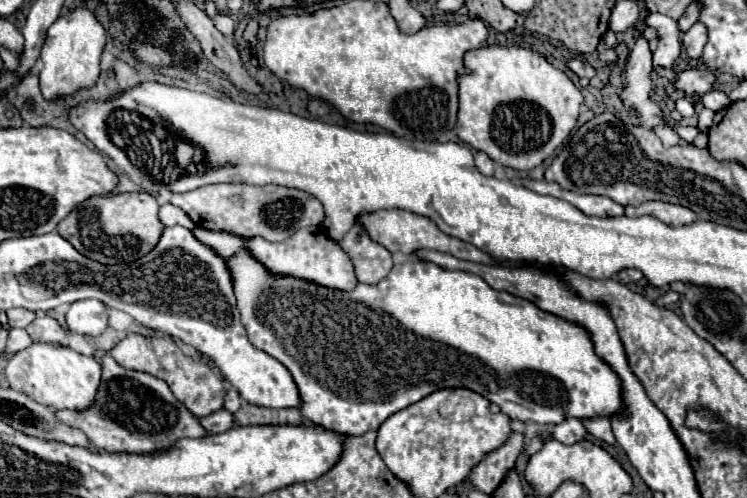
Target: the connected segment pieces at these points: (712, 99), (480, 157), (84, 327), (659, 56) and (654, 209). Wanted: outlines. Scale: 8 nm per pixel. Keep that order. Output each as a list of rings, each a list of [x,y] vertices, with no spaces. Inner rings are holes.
[[[710,90],[710,92],[706,92],[706,94],[702,96],[702,104],[704,104],[706,108],[718,112],[718,110],[722,110],[724,106],[730,104],[730,98],[728,98],[728,94],[722,92],[722,90]]]
[[[474,152],[474,160],[476,160],[476,168],[478,168],[484,176],[492,176],[492,172],[494,172],[494,162],[490,160],[490,156],[486,156],[484,152]]]
[[[78,300],[66,314],[70,332],[98,336],[108,328],[108,308],[100,300]]]
[[[648,14],[646,24],[658,32],[658,48],[654,50],[654,66],[672,68],[680,56],[680,28],[678,24],[664,14]]]
[[[650,200],[650,202],[642,202],[640,206],[626,206],[626,216],[644,216],[644,214],[650,214],[670,226],[682,226],[696,220],[696,214],[680,204]]]

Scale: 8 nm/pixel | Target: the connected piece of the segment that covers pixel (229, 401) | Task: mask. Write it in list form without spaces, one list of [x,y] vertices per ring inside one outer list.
[[[226,386],[226,402],[224,402],[224,408],[230,410],[230,412],[238,412],[242,404],[242,398],[238,396],[238,390],[234,386]]]

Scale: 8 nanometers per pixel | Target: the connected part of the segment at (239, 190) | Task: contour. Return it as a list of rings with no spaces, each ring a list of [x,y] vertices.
[[[210,184],[184,194],[172,194],[170,202],[182,208],[196,226],[206,230],[230,232],[242,238],[262,236],[268,242],[284,242],[296,230],[322,226],[326,212],[318,198],[308,192],[284,186],[248,186],[248,184]]]

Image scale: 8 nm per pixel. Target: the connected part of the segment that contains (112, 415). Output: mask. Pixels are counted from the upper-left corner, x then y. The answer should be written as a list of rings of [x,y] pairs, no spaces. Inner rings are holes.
[[[108,352],[102,358],[102,384],[96,396],[96,402],[84,410],[84,412],[70,412],[70,410],[58,410],[56,412],[58,420],[72,426],[80,428],[86,432],[90,442],[104,452],[126,452],[126,454],[154,454],[162,450],[174,448],[174,444],[180,438],[202,438],[210,432],[202,432],[202,424],[198,424],[198,418],[180,402],[174,398],[170,392],[168,384],[156,376],[150,376],[148,372],[134,372],[122,368]]]

